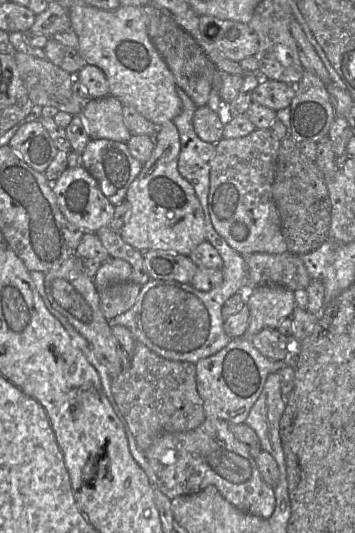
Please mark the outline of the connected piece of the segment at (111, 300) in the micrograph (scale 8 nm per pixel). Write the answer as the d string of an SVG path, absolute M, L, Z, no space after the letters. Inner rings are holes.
M130 281L113 284L98 291L100 309L106 320L109 321L132 308L140 290L139 284Z

